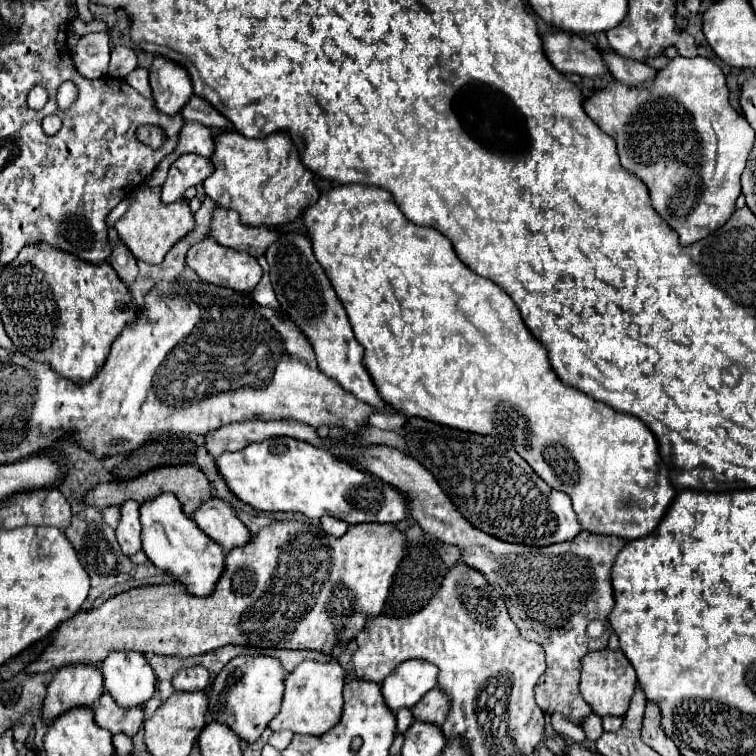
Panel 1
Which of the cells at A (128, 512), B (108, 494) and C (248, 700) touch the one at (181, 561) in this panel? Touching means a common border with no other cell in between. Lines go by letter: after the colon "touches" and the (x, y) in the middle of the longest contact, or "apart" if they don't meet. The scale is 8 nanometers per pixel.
A: touches (141, 528)
B: touches (176, 498)
C: apart

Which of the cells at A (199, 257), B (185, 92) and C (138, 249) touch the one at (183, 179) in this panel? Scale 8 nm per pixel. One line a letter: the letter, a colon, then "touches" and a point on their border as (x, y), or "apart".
A: apart
B: apart
C: touches (169, 202)

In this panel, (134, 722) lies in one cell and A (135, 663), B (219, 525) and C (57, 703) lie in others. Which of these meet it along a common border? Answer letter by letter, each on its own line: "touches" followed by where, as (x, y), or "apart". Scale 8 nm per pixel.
A: touches (118, 703)
B: apart
C: touches (99, 698)

